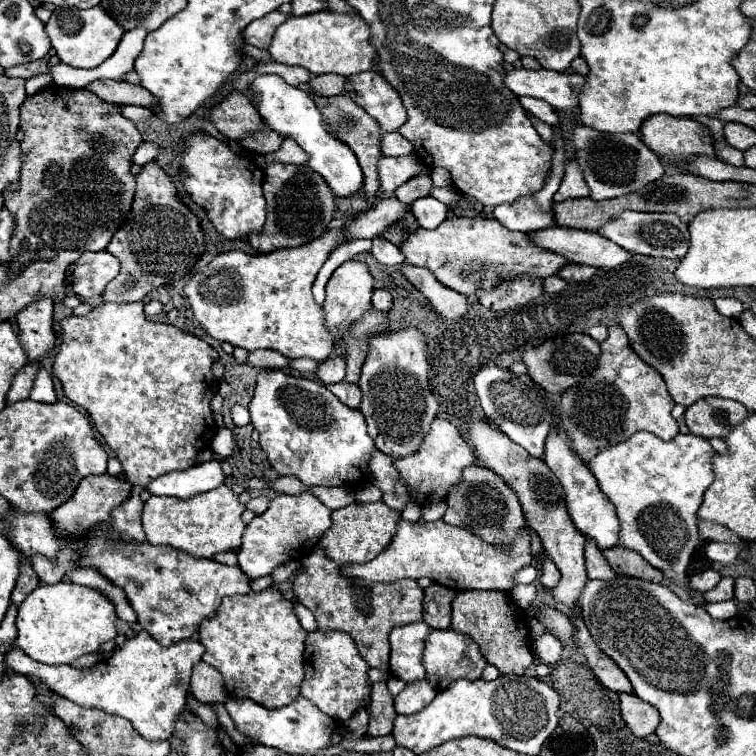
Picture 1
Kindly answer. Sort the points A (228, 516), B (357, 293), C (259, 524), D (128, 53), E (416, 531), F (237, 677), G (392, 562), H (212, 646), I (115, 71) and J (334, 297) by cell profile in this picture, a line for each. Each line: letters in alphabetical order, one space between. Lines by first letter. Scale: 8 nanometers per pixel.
A
B J
C
D I
E G
F H

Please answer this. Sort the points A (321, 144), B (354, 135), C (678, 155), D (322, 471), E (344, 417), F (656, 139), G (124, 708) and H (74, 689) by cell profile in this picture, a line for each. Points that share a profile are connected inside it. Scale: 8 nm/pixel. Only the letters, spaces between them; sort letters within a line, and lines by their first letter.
A
B
C F
D E
G H

